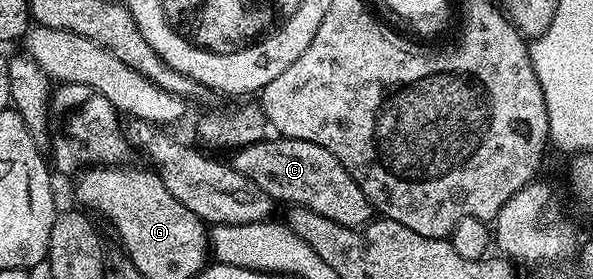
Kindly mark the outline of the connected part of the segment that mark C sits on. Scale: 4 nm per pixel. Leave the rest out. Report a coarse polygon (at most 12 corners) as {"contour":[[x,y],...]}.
{"contour":[[279,135],[231,166],[273,202],[353,227],[373,220],[326,147]]}

